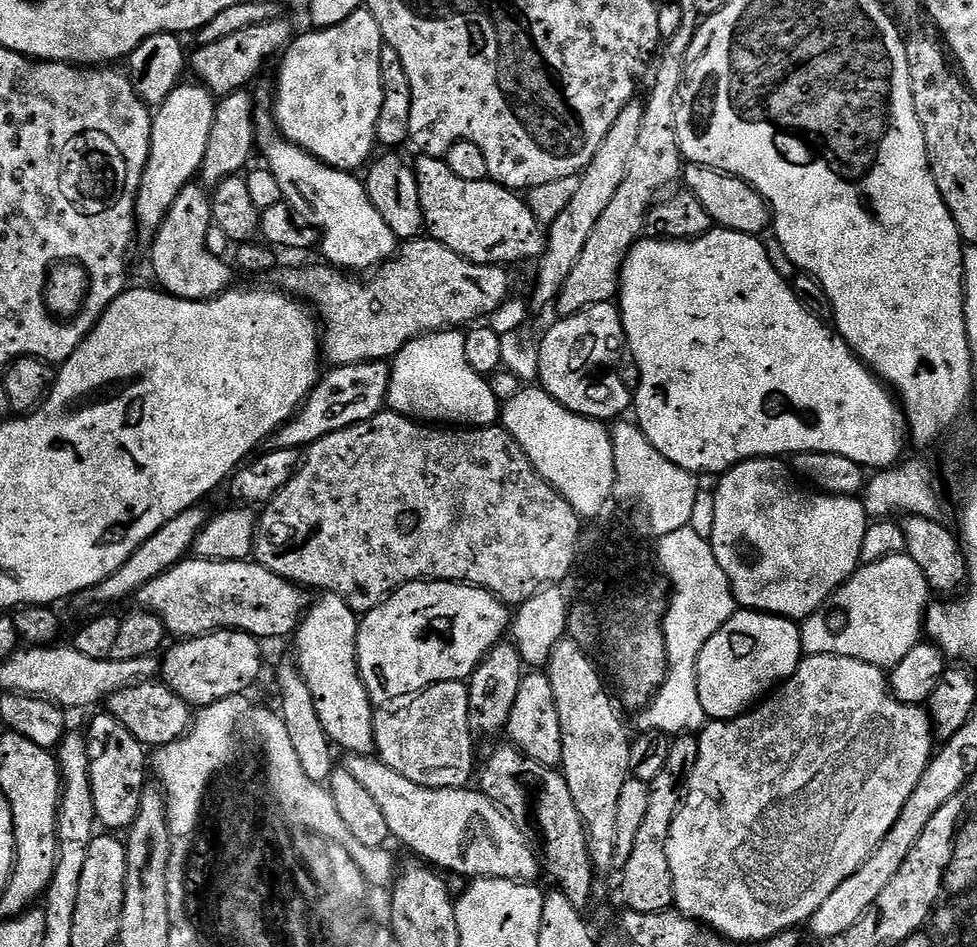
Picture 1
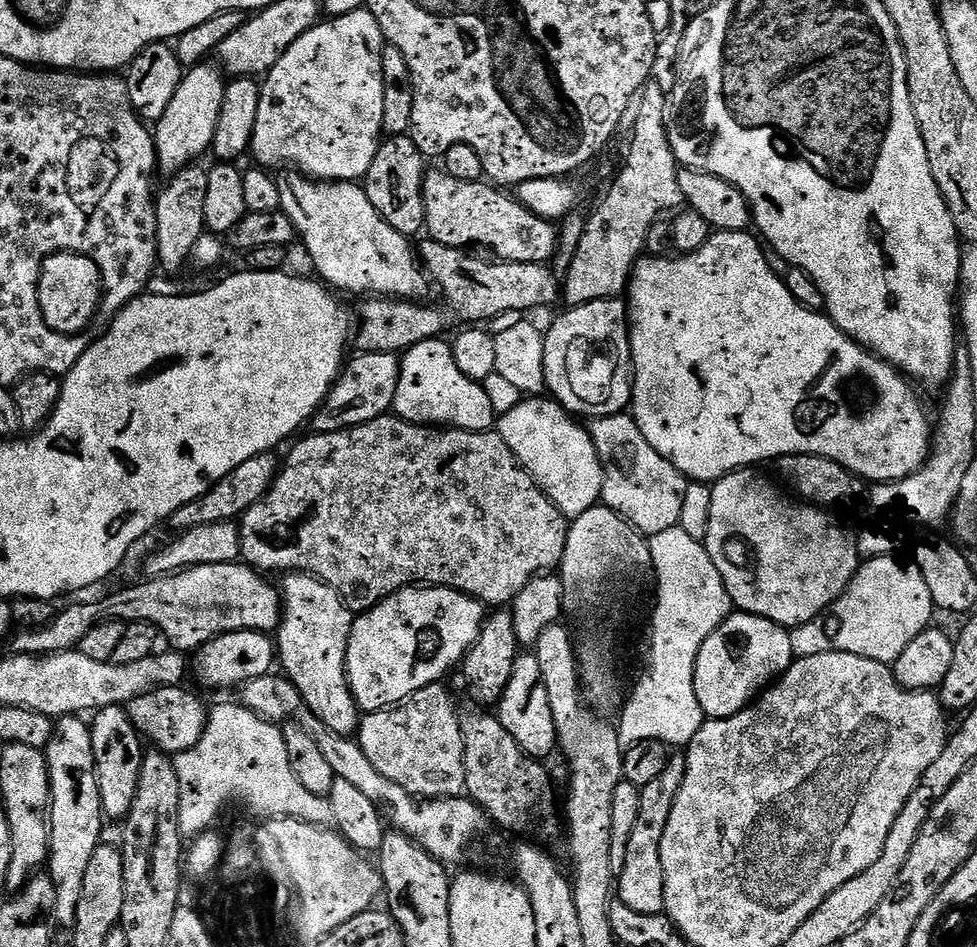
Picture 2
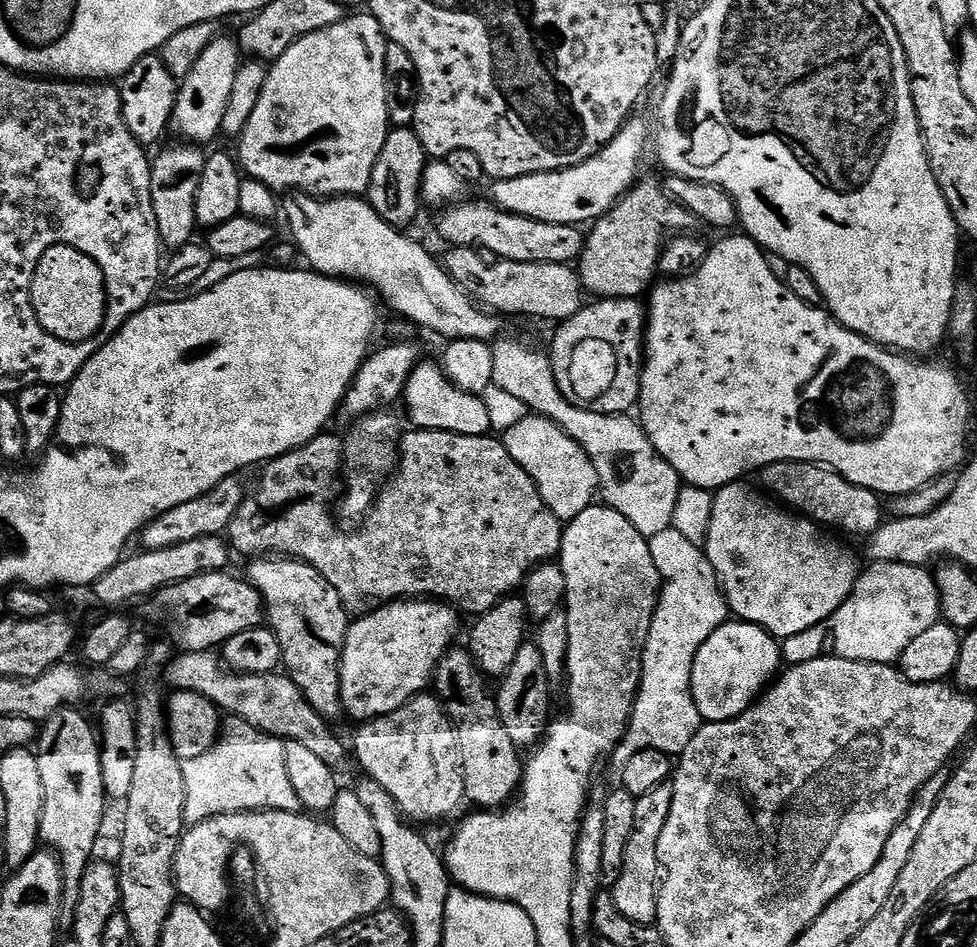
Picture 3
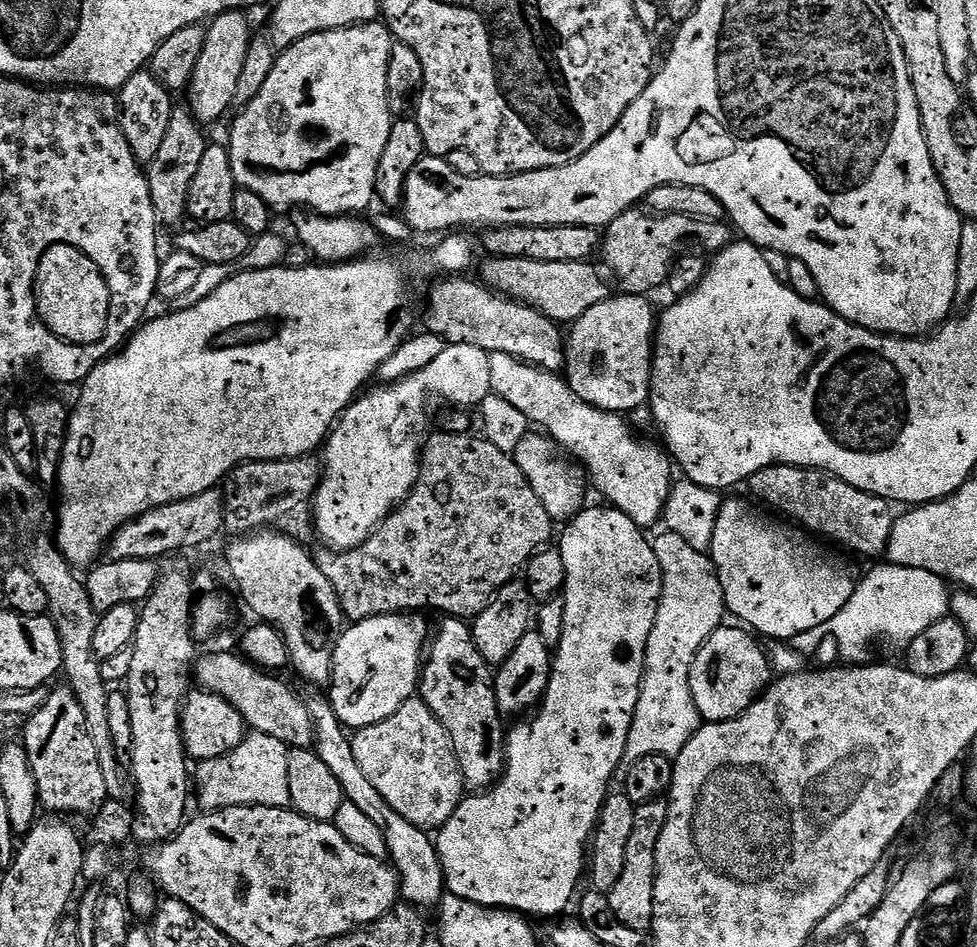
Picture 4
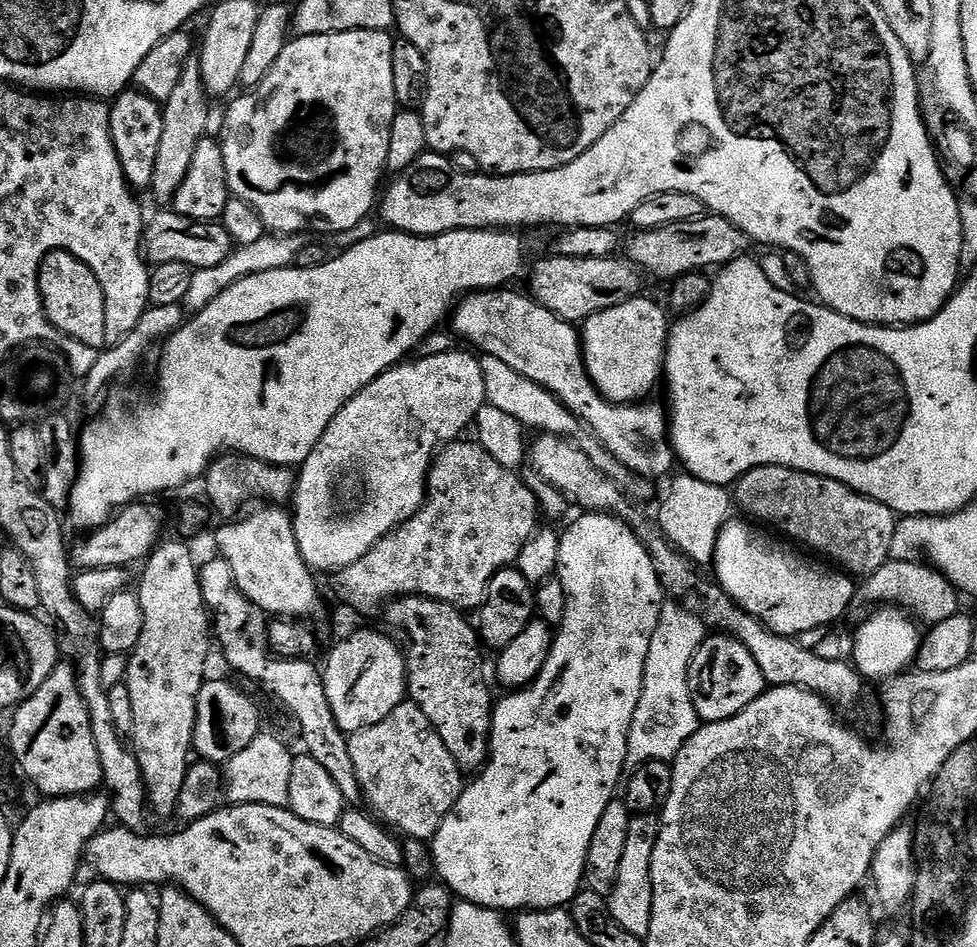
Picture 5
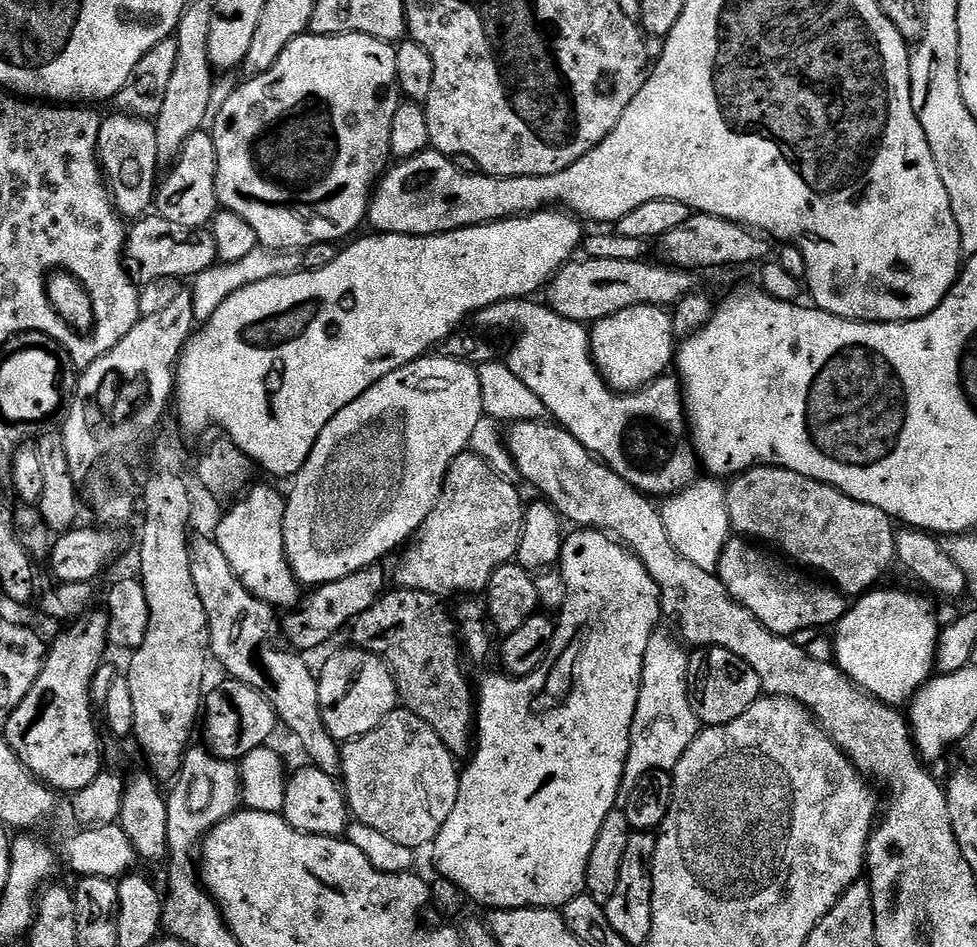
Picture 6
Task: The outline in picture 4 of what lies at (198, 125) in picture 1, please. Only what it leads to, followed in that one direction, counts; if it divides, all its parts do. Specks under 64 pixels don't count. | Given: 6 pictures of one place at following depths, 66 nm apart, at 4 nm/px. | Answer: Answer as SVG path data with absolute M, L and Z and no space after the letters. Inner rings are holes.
M243 11L223 12L207 25L206 46L202 58L192 71L192 80L186 89L187 107L201 125L211 126L225 119L228 107L236 104L238 77L242 74L242 65L246 63L246 50L254 39L254 32L248 29L248 20Z

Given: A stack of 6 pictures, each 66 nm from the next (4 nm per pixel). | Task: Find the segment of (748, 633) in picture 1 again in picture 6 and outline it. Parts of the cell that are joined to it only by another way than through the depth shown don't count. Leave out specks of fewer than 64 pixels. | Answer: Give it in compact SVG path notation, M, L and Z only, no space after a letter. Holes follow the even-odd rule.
M702 648L693 651L688 662L688 696L697 721L711 726L746 714L752 703L761 699L762 689L758 674L738 654L730 654L725 648Z

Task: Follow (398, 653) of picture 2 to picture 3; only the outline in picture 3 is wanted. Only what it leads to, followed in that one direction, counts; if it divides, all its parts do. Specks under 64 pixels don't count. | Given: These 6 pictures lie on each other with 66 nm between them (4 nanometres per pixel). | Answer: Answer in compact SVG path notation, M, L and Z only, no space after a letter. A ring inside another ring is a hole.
M405 598L375 608L373 612L353 619L344 639L344 653L340 659L340 702L356 722L376 720L397 712L413 696L419 696L429 687L440 659L453 647L456 636L456 616L453 605L435 598Z

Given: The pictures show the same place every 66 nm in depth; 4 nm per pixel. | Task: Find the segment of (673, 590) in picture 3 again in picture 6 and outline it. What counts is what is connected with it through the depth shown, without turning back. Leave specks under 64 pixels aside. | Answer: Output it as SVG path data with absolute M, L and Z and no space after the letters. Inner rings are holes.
M658 630L650 638L650 646L646 646L638 706L634 710L630 734L632 745L624 767L624 784L628 786L634 786L647 772L675 768L682 754L686 754L688 744L694 742L698 731L698 721L688 696L690 656L685 645L669 632Z

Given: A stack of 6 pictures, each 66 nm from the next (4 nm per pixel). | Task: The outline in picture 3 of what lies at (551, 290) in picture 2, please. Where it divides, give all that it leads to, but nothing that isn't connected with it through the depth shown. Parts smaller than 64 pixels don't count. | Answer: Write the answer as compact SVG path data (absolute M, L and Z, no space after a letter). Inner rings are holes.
M452 246L447 251L442 256L444 268L454 278L454 282L462 286L462 290L466 290L480 307L487 308L490 312L503 314L505 317L537 316L540 320L563 322L578 314L586 303L580 273L572 264L514 262L499 258L491 260L475 248Z

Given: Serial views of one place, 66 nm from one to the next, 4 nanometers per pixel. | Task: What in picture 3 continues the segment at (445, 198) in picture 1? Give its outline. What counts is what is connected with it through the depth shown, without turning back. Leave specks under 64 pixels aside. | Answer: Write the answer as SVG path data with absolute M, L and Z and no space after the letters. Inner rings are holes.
M487 199L467 200L453 203L441 211L444 213L440 216L440 236L445 245L493 252L488 254L514 262L572 264L579 261L586 236L577 225L538 222L534 218L507 212Z

